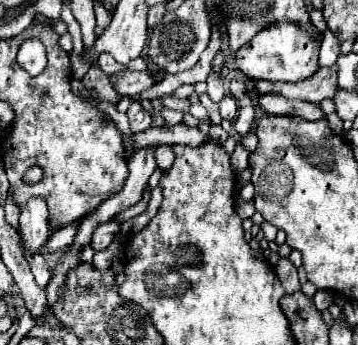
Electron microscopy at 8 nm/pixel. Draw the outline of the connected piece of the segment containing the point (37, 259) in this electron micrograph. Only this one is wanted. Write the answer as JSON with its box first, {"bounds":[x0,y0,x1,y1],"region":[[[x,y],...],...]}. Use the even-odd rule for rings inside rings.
{"bounds":[26,253,50,287],"region":[[[36,253],[36,255],[32,255],[32,257],[26,255],[26,259],[30,261],[30,267],[32,267],[32,273],[34,273],[34,277],[36,277],[36,283],[38,283],[40,287],[46,287],[48,279],[50,279],[50,269],[48,269],[46,259],[44,259],[40,253]]]}

